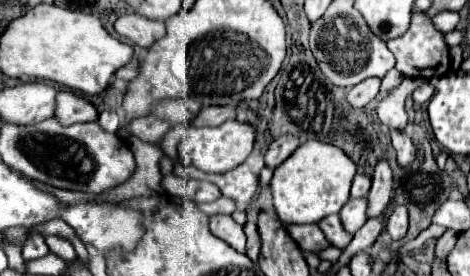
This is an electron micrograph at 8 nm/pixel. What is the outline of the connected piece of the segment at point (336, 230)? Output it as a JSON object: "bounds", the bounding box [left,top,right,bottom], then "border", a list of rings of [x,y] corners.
{"bounds":[319,214,353,248],"border":[[[337,214],[323,218],[319,222],[319,228],[325,234],[327,242],[331,246],[335,246],[335,248],[345,248],[351,242],[351,238],[353,238],[353,236],[347,236],[347,232],[343,232],[343,226],[339,224],[339,216]]]}

